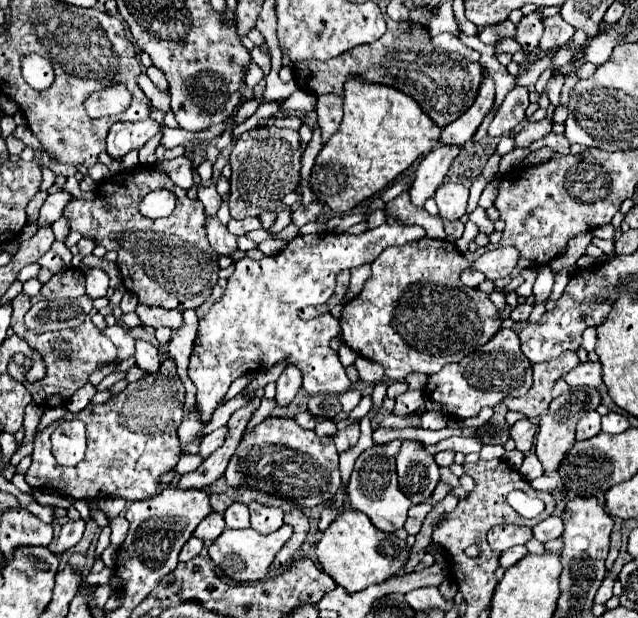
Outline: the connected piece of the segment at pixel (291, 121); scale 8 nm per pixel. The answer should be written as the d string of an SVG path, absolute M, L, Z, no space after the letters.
M287 116L287 118L263 118L263 120L259 120L259 126L257 126L257 128L261 128L261 126L279 126L279 128L295 128L295 130L299 130L301 120L299 120L297 116Z

